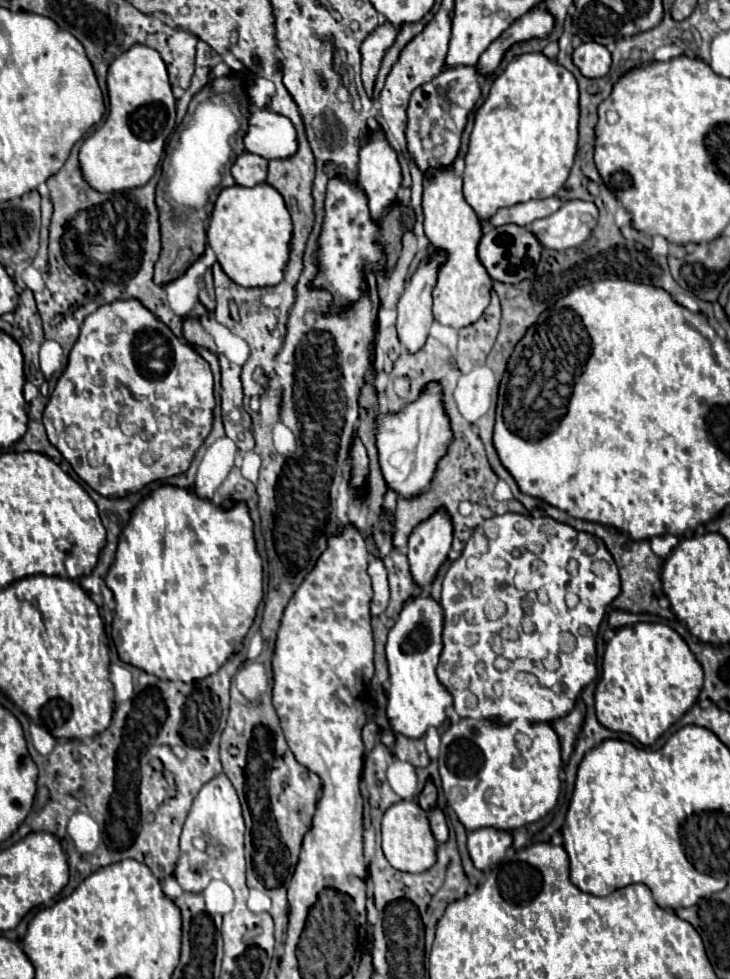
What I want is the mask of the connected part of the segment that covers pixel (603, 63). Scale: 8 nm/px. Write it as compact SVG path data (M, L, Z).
M586 42L574 50L574 64L586 78L602 78L610 70L610 52L596 42Z

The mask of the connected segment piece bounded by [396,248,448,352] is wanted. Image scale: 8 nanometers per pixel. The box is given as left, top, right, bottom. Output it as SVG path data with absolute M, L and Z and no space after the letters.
M430 248L426 258L418 264L416 272L410 276L410 280L406 282L406 288L400 296L400 302L398 302L398 336L400 336L400 342L410 350L410 352L416 352L418 348L422 348L422 344L426 342L428 338L428 330L430 330L430 324L434 322L432 318L432 290L436 286L436 278L438 278L438 268L442 264L446 264L448 260L448 252L446 250L438 250L438 248Z

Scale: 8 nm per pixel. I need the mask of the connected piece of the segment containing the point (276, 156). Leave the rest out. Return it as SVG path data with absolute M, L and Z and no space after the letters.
M250 106L250 126L244 136L246 152L258 154L266 160L284 160L298 152L298 138L294 124L274 114L272 110L258 110Z

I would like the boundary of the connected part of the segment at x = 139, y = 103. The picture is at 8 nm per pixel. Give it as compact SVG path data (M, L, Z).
M134 44L128 52L120 54L108 70L108 96L110 112L102 128L88 136L80 146L80 166L82 174L92 188L98 192L118 192L126 188L144 186L156 172L156 166L162 160L166 138L174 130L176 120L176 98L172 96L172 86L168 80L166 64L154 48L144 44Z

